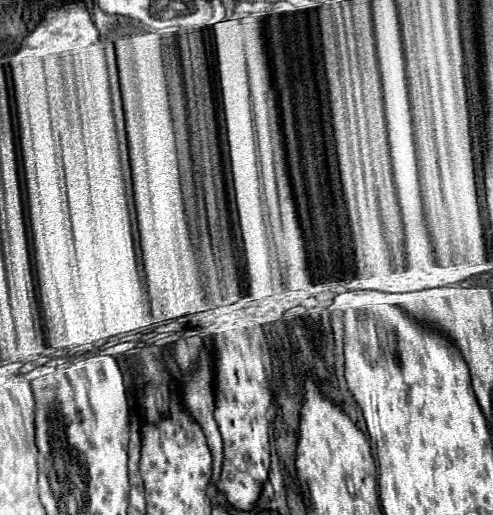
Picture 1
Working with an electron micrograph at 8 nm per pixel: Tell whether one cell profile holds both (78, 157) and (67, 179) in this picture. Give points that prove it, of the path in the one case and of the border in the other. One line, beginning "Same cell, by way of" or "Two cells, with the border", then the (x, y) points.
Same cell, by way of (70, 168)

